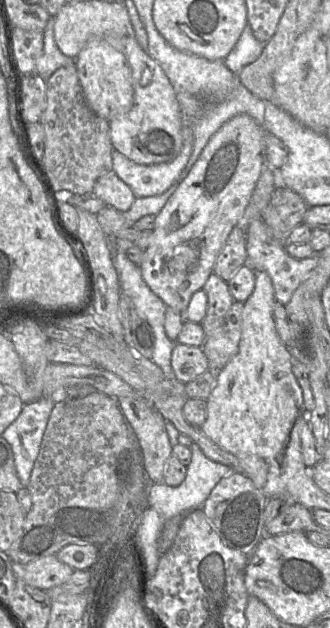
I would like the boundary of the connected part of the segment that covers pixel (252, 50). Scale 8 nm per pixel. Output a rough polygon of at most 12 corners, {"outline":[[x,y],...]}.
{"outline":[[247,25],[223,62],[232,73],[260,57],[265,44]]}

